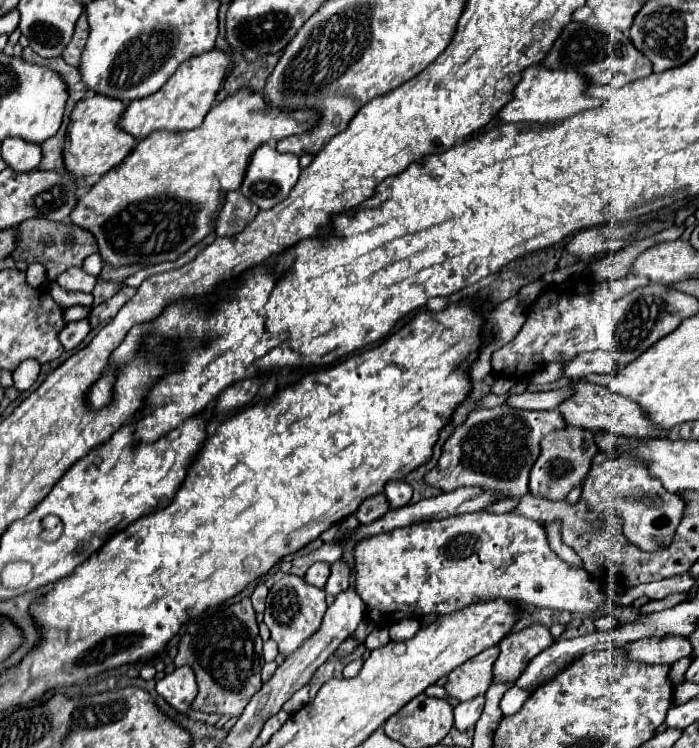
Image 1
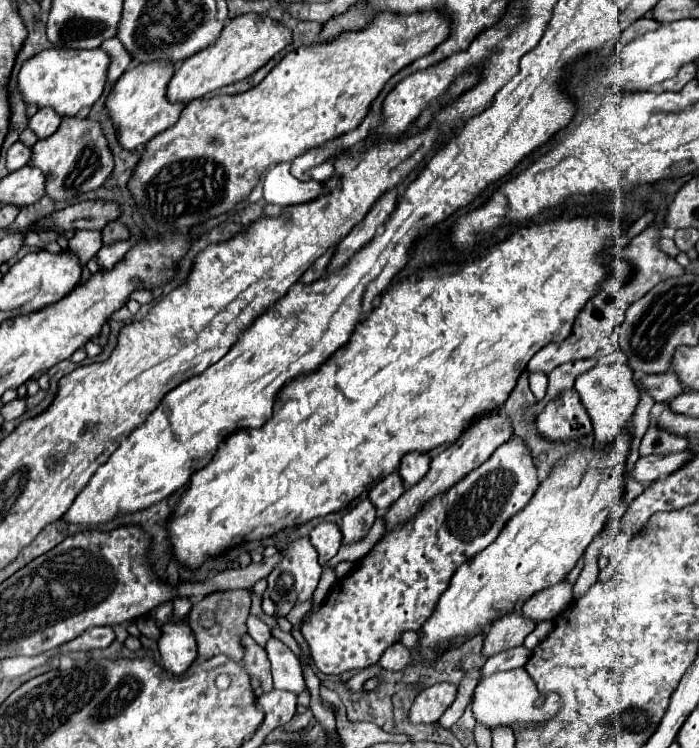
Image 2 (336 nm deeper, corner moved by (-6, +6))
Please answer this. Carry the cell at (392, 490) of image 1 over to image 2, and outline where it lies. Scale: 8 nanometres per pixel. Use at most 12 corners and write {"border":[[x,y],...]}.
{"border":[[409,453],[399,465],[407,485],[421,481],[429,469],[429,455]]}

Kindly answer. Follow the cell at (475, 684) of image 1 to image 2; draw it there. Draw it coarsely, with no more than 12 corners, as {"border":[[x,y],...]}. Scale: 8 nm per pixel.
{"border":[[503,617],[485,635],[481,655],[523,645],[537,623]]}

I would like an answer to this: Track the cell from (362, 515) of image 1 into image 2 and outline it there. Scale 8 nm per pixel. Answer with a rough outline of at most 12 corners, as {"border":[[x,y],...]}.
{"border":[[391,473],[369,491],[385,511],[403,495],[399,473]]}

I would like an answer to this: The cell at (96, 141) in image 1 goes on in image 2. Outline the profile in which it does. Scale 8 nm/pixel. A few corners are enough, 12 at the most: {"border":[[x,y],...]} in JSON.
{"border":[[137,65],[105,105],[135,151],[179,119],[165,89],[173,65]]}

